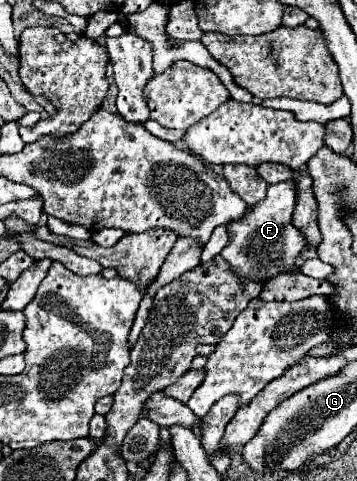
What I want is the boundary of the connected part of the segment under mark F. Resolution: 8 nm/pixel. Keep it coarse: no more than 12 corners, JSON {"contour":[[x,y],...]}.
{"contour":[[295,183],[227,223],[221,257],[241,281],[297,267],[305,237],[291,223]]}

